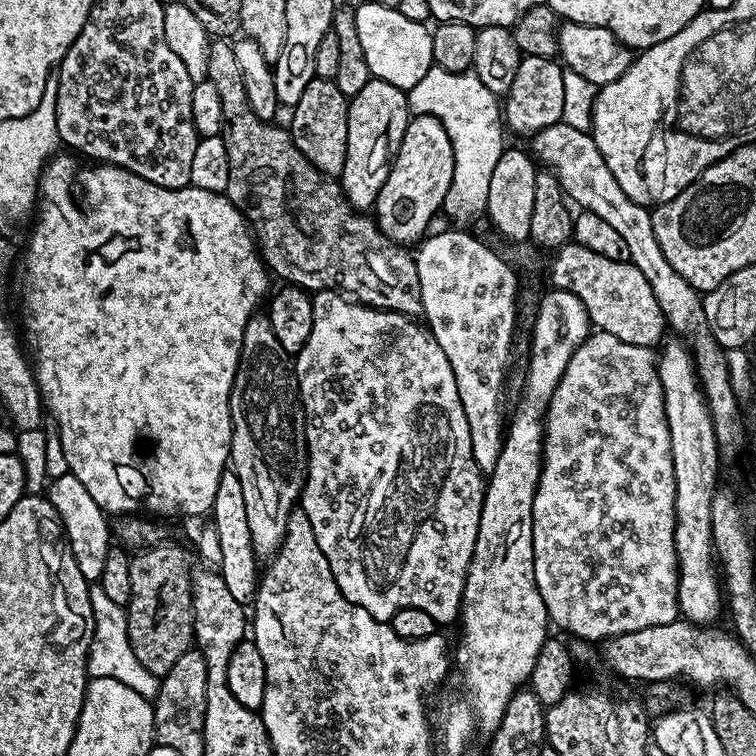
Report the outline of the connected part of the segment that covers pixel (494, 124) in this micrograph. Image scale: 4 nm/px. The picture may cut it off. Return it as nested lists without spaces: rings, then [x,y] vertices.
[[[435,66],[406,95],[412,116],[438,118],[446,134],[450,134],[450,146],[454,150],[454,178],[450,182],[450,190],[446,190],[442,212],[453,221],[468,220],[478,212],[483,213],[488,207],[494,166],[498,166],[498,158],[502,158],[506,147],[506,141],[500,137],[501,101],[482,86],[475,72],[451,72]]]

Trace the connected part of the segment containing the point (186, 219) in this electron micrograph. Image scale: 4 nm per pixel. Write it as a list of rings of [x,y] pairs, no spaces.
[[[56,154],[56,155],[54,155],[54,156],[52,156],[52,158],[51,158],[51,159],[50,159],[50,160],[49,160],[49,161],[48,161],[48,163],[47,163],[47,164],[46,164],[46,165],[45,165],[45,167],[44,167],[44,171],[43,171],[43,172],[42,172],[42,174],[41,174],[41,176],[40,176],[40,181],[39,181],[39,197],[38,197],[38,207],[37,207],[37,208],[36,208],[36,209],[35,209],[35,212],[34,212],[34,223],[33,223],[33,224],[32,224],[32,225],[31,225],[31,228],[32,228],[32,227],[33,227],[33,228],[32,228],[32,237],[30,237],[30,238],[29,238],[29,240],[28,240],[28,249],[26,249],[26,250],[25,250],[25,252],[24,252],[24,289],[22,289],[22,290],[21,290],[21,292],[20,292],[20,300],[21,300],[21,302],[22,302],[22,303],[24,303],[24,328],[25,328],[25,330],[26,330],[26,331],[28,331],[28,340],[27,340],[27,336],[26,336],[26,344],[27,344],[27,347],[28,347],[28,348],[29,348],[29,349],[30,349],[30,360],[31,360],[31,363],[32,363],[32,364],[33,364],[33,365],[34,365],[34,369],[35,369],[35,376],[36,376],[36,380],[37,380],[37,385],[38,385],[38,387],[39,387],[39,388],[40,388],[40,396],[41,396],[41,398],[42,398],[42,400],[43,400],[43,407],[44,407],[44,408],[45,408],[45,409],[46,409],[46,410],[47,410],[47,413],[48,413],[48,414],[49,414],[49,415],[50,415],[50,416],[51,416],[51,417],[54,417],[54,418],[55,418],[55,419],[56,419],[56,420],[57,420],[57,426],[58,426],[58,427],[60,427],[60,434],[61,434],[61,442],[62,442],[62,449],[63,449],[63,451],[64,451],[64,454],[66,454],[66,461],[67,461],[67,462],[69,462],[69,472],[73,472],[73,474],[74,474],[74,475],[75,475],[75,476],[76,476],[76,477],[77,477],[77,478],[78,478],[78,482],[82,482],[82,486],[86,486],[86,490],[90,490],[90,498],[94,498],[94,502],[98,502],[98,506],[99,506],[99,507],[100,507],[100,508],[102,508],[102,509],[104,509],[104,511],[105,511],[105,513],[108,513],[108,514],[136,514],[136,513],[139,513],[139,512],[140,512],[140,511],[141,511],[141,510],[143,510],[143,511],[144,511],[144,512],[145,512],[145,513],[148,513],[148,512],[157,512],[157,514],[158,514],[158,515],[160,515],[160,516],[172,516],[172,515],[174,515],[174,514],[175,514],[175,512],[185,512],[185,514],[186,514],[186,515],[188,515],[188,516],[200,516],[200,515],[202,515],[202,514],[203,514],[203,512],[204,512],[204,515],[205,515],[205,514],[208,514],[208,513],[211,513],[211,511],[212,511],[212,503],[213,503],[213,502],[214,502],[214,494],[218,494],[218,482],[219,482],[219,481],[220,481],[220,479],[221,479],[221,478],[222,478],[222,474],[223,474],[223,473],[224,473],[224,471],[226,471],[226,465],[227,465],[227,464],[228,464],[228,463],[229,463],[229,460],[230,460],[230,457],[231,457],[231,454],[232,454],[232,415],[231,415],[231,414],[230,414],[230,390],[231,390],[231,389],[232,389],[232,387],[233,387],[233,386],[234,386],[234,378],[235,378],[235,377],[236,377],[236,372],[237,372],[237,370],[238,370],[238,369],[240,369],[240,351],[241,351],[241,350],[242,350],[242,338],[243,338],[243,337],[244,337],[244,335],[245,335],[245,334],[246,334],[246,326],[247,326],[247,325],[248,325],[248,324],[249,324],[249,323],[250,323],[250,321],[252,321],[252,318],[253,318],[253,316],[255,316],[255,315],[257,315],[257,312],[258,312],[258,309],[259,309],[259,308],[256,308],[256,307],[258,307],[258,306],[259,306],[259,304],[260,304],[260,299],[262,299],[262,300],[261,300],[261,304],[262,304],[262,301],[263,301],[263,300],[264,300],[264,299],[265,299],[265,297],[267,297],[267,296],[268,296],[268,295],[269,295],[269,292],[268,292],[268,280],[269,280],[269,281],[270,281],[270,273],[269,273],[269,271],[268,271],[268,269],[267,269],[267,267],[266,267],[266,265],[265,265],[265,263],[264,263],[264,261],[263,261],[263,260],[261,260],[261,259],[260,259],[260,253],[259,253],[259,251],[258,251],[258,244],[257,244],[257,241],[256,241],[256,240],[255,240],[255,239],[254,239],[254,232],[253,232],[253,229],[252,229],[252,228],[251,228],[251,227],[250,227],[250,225],[249,225],[249,223],[248,223],[248,221],[247,221],[247,220],[245,220],[245,219],[244,219],[244,216],[243,216],[243,214],[242,214],[242,213],[241,213],[241,212],[240,212],[240,211],[239,211],[239,210],[238,210],[238,209],[237,209],[237,208],[236,208],[236,207],[235,207],[235,206],[234,206],[234,205],[233,205],[233,204],[231,204],[231,203],[230,203],[230,202],[229,202],[229,201],[228,201],[228,197],[227,197],[227,195],[224,195],[224,194],[221,194],[221,193],[218,193],[218,192],[211,192],[211,191],[210,191],[210,190],[202,190],[202,189],[201,189],[201,188],[194,188],[194,187],[191,187],[191,186],[189,186],[189,187],[187,187],[187,188],[163,188],[163,187],[162,187],[162,186],[154,186],[154,182],[146,182],[146,178],[138,178],[138,174],[134,174],[134,173],[133,173],[133,172],[131,172],[131,171],[130,171],[130,170],[126,170],[126,169],[125,169],[125,168],[120,168],[120,167],[118,167],[118,166],[117,166],[117,164],[106,164],[106,163],[103,163],[103,162],[92,162],[92,163],[88,163],[88,162],[84,162],[84,165],[82,165],[82,166],[81,166],[81,168],[80,168],[80,164],[79,164],[79,162],[80,162],[80,163],[81,163],[81,161],[80,161],[80,160],[79,160],[79,159],[77,159],[77,157],[76,157],[76,156],[75,156],[75,155],[72,155],[72,154],[67,154],[67,155],[68,155],[68,156],[62,156],[62,154]]]

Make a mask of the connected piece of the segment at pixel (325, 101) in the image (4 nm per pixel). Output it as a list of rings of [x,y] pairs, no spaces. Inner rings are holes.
[[[313,78],[310,86],[302,90],[302,98],[291,109],[292,124],[290,131],[294,146],[302,150],[304,157],[327,176],[339,177],[346,162],[346,122],[348,121],[349,97],[338,90],[335,80]]]

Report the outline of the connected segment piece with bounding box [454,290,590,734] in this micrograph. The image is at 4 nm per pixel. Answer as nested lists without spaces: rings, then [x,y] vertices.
[[[548,290],[548,293],[545,291],[541,295],[539,312],[530,329],[532,357],[528,360],[528,373],[524,376],[524,393],[520,396],[516,413],[513,416],[511,413],[507,421],[502,454],[498,454],[498,466],[494,466],[486,480],[478,538],[474,542],[474,554],[470,558],[464,597],[460,603],[460,649],[454,652],[455,667],[457,664],[464,671],[464,692],[468,695],[468,704],[485,734],[496,731],[512,695],[531,681],[538,650],[542,650],[544,641],[550,636],[546,602],[542,602],[542,594],[534,578],[534,494],[540,481],[540,467],[544,464],[544,418],[548,403],[570,358],[574,358],[574,350],[582,346],[589,334],[590,321],[586,306],[582,306],[573,292]]]

